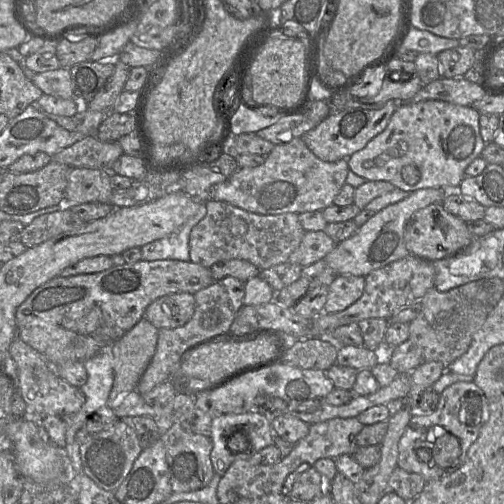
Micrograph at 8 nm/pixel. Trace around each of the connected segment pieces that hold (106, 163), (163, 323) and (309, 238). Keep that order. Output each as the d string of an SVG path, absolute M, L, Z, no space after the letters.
M87 135L52 155L52 160L70 168L84 167L111 173L111 167L123 153L118 141L103 142L95 135Z
M180 292L165 295L145 310L144 317L158 330L174 329L185 325L193 316L194 295Z
M307 231L288 259L290 265L311 265L330 253L337 244L324 231Z

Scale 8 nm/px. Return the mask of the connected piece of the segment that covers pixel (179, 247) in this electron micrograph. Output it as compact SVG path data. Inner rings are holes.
M200 204L200 209L180 229L172 234L150 242L141 247L142 259L155 261L172 259L190 261L189 236L192 228L206 215L205 204Z

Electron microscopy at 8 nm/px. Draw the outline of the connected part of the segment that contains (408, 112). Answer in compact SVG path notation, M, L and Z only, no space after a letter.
M442 100L400 102L386 128L372 138L366 146L348 159L349 170L369 181L387 181L395 188L414 192L422 188L440 188L457 191L466 176L467 166L478 158L485 147L480 134L480 113L472 106L453 104Z

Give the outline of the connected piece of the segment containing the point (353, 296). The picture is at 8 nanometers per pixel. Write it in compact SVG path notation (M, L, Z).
M338 275L328 286L323 312L337 313L346 309L361 297L364 286L363 276Z

